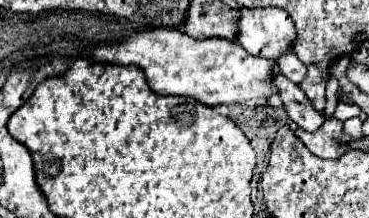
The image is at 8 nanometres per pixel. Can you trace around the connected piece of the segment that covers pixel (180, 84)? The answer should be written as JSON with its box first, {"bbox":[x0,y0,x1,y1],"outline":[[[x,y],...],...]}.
{"bbox":[95,27,275,105],"outline":[[[161,27],[143,31],[123,41],[121,45],[97,47],[95,61],[109,61],[115,65],[137,65],[143,69],[151,91],[159,95],[183,95],[201,101],[203,105],[265,105],[275,91],[275,61],[251,57],[241,45],[223,37],[195,39],[179,29]]]}

